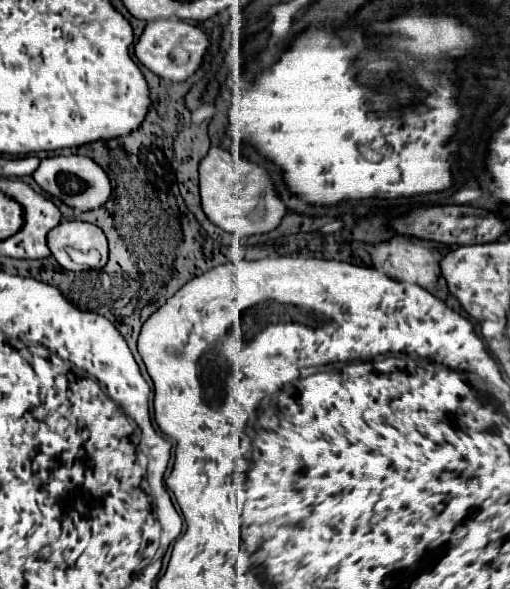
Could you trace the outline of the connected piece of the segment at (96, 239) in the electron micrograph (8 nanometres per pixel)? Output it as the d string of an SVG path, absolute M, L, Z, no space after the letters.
M62 221L60 225L56 225L48 233L48 247L50 247L54 259L64 269L70 269L70 271L82 271L88 267L76 265L68 257L66 247L74 247L84 253L90 249L96 249L102 255L102 265L106 263L106 255L108 255L108 245L106 245L106 237L104 237L102 229L92 223L84 223L84 221Z

